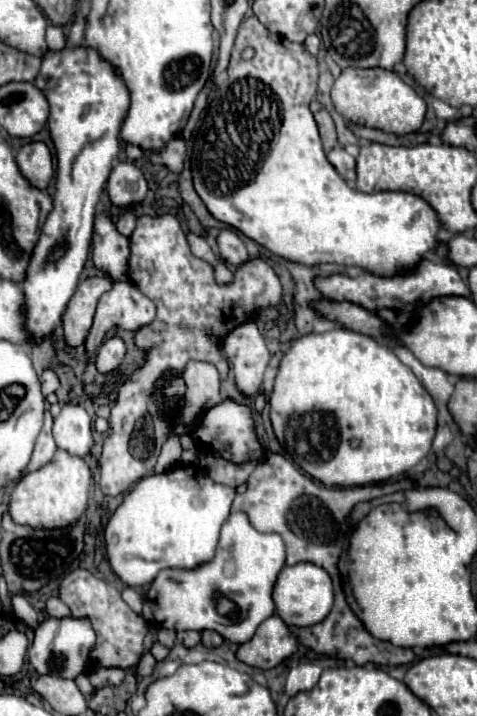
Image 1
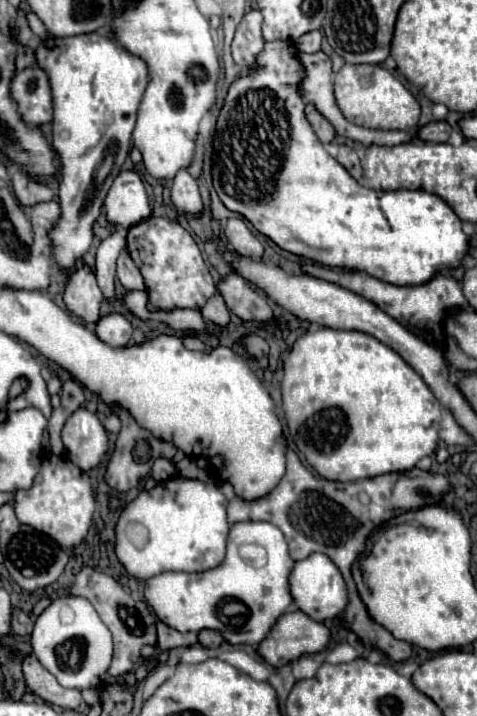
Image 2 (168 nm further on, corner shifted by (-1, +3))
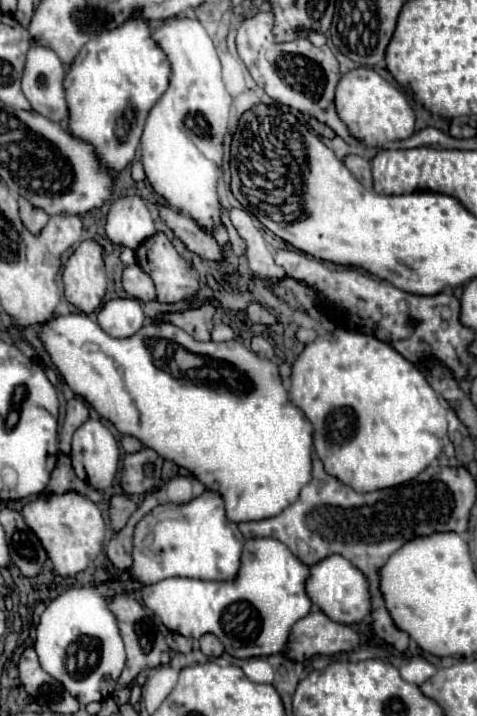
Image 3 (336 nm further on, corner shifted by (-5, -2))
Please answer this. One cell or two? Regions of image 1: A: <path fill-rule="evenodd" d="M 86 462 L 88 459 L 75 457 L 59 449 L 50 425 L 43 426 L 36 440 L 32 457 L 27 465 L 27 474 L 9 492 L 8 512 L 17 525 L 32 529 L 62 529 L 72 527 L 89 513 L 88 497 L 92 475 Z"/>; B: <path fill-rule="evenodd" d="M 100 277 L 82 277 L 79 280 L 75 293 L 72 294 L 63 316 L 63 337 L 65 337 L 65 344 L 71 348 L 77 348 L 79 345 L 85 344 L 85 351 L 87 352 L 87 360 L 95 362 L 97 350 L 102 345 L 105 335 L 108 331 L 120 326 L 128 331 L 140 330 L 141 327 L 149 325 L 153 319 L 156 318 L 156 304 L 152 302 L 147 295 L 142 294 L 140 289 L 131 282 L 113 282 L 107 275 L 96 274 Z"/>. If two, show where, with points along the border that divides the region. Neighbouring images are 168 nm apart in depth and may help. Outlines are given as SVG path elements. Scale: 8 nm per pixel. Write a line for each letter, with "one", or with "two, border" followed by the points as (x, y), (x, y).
A: two, border (58, 448), (45, 464), (36, 470), (27, 472)
B: two, border (113, 282), (96, 303), (92, 324), (84, 340), (85, 343)

